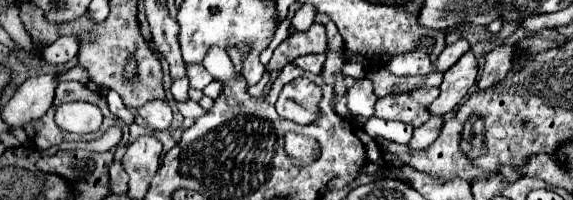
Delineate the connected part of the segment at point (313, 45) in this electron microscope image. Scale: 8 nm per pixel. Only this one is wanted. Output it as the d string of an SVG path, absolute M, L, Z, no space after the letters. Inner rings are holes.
M312 24L306 32L294 32L288 36L272 54L268 62L268 70L280 70L286 64L294 62L298 56L304 54L314 54L314 52L326 52L326 32L322 24Z

